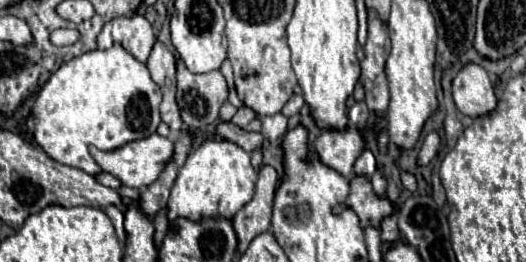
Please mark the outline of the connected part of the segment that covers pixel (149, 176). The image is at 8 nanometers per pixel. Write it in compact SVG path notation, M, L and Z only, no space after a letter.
M150 134L148 138L128 142L110 152L102 152L102 150L90 146L90 154L104 172L110 172L112 176L116 176L124 186L142 188L142 186L150 186L160 176L164 164L170 162L170 156L174 154L174 146L172 146L170 138L164 138L160 134Z

